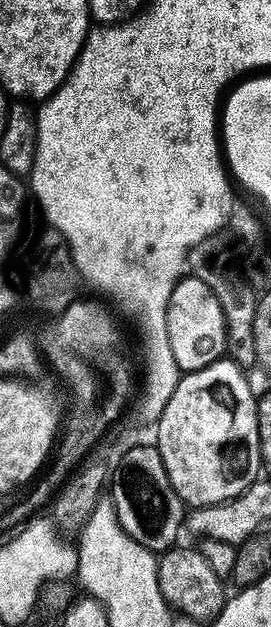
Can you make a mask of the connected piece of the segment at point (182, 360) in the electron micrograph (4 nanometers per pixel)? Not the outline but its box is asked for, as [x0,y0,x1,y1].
[168,275,229,374]

